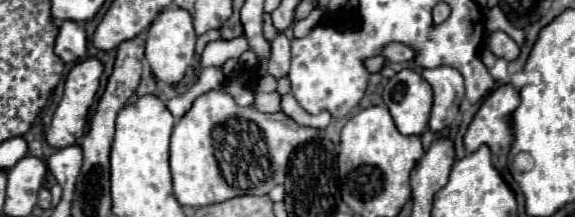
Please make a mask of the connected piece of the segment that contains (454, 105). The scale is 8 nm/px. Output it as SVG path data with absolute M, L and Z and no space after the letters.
M436 67L424 69L422 77L434 89L434 107L428 127L438 133L450 127L458 115L462 97L464 97L464 79L454 67Z

